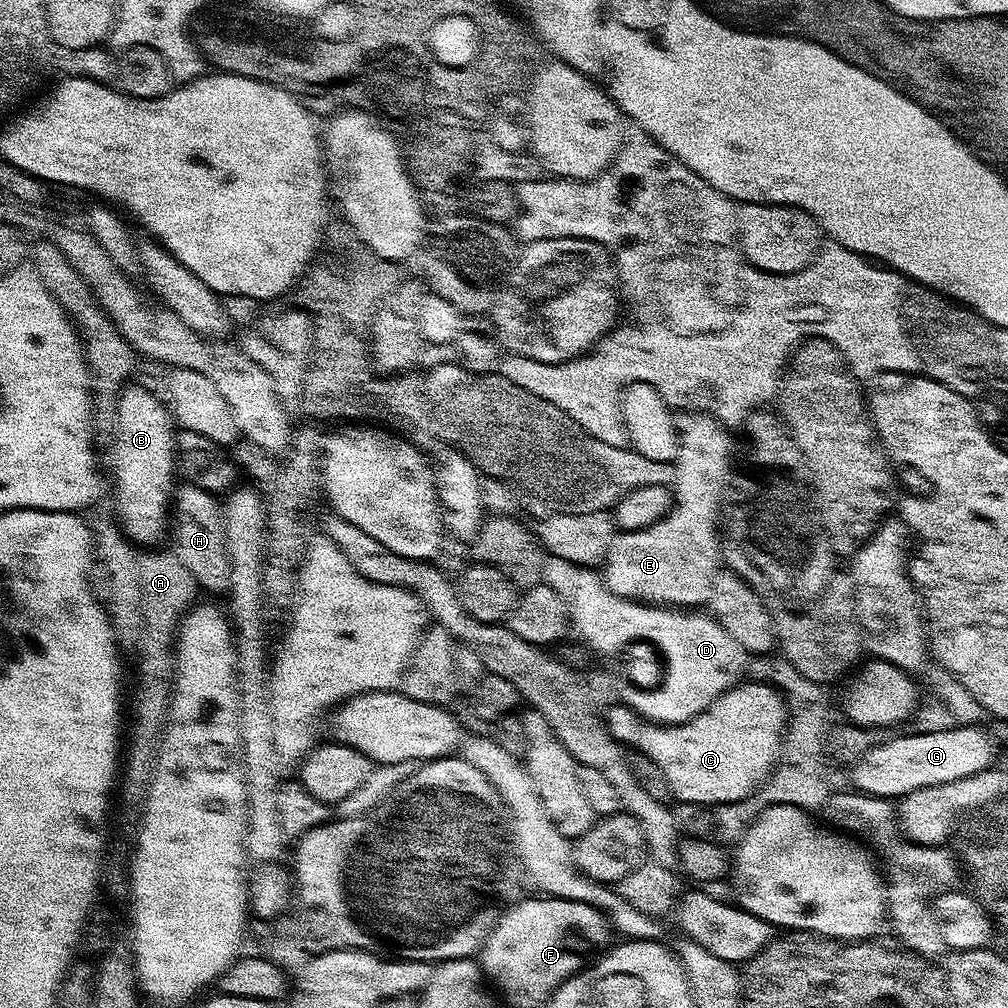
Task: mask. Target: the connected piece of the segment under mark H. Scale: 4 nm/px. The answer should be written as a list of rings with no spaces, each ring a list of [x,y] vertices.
[[[184,484],[175,491],[172,503],[172,553],[182,566],[190,571],[197,585],[216,594],[227,593],[230,587],[231,564],[227,554],[225,522],[219,499],[191,484]]]

